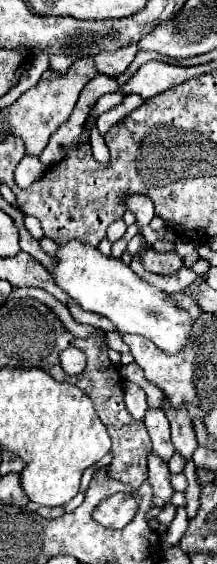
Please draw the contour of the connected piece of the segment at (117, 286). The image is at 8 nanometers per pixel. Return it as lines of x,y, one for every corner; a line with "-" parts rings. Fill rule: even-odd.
70,240
54,252
54,266
50,270
54,282
76,300
82,310
106,316
118,328
118,332
140,334
152,340
164,352
180,352
190,332
192,318
180,310
166,292
150,286
146,280
136,276
130,266
112,256
104,256
98,248
88,246
80,240

